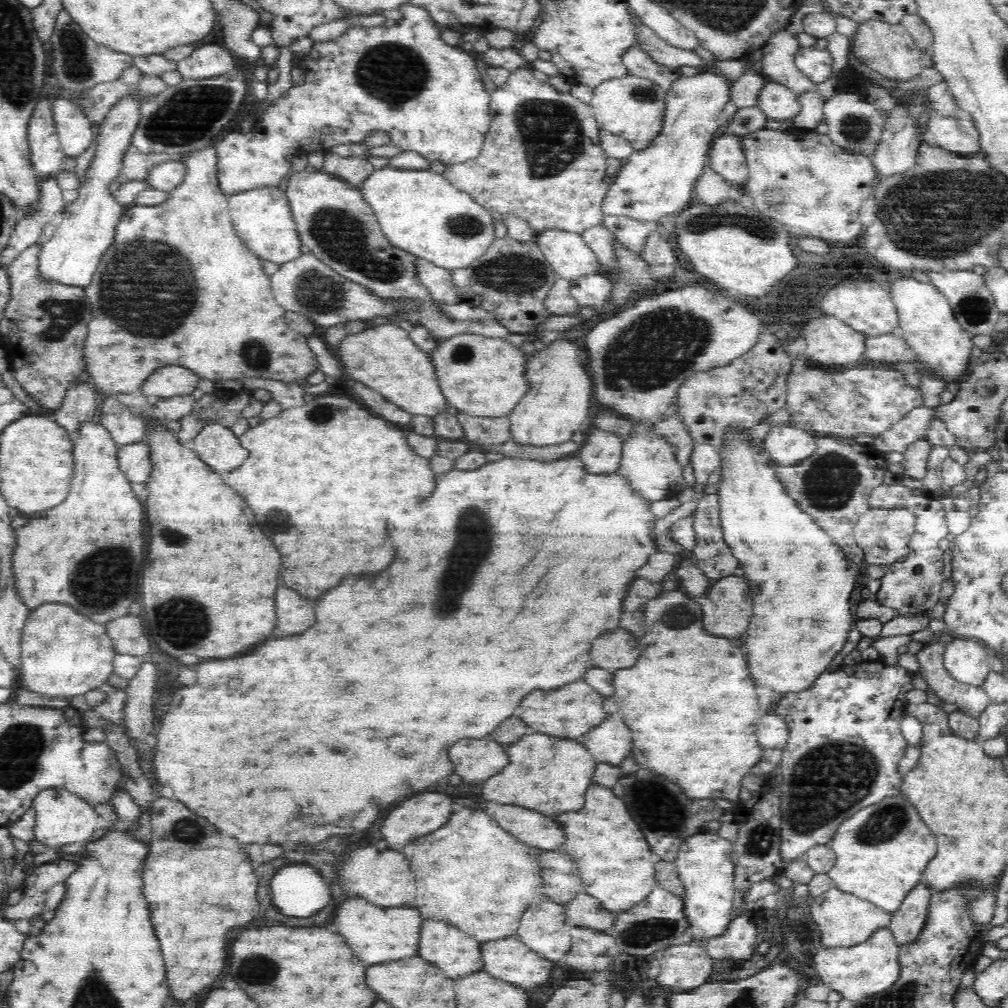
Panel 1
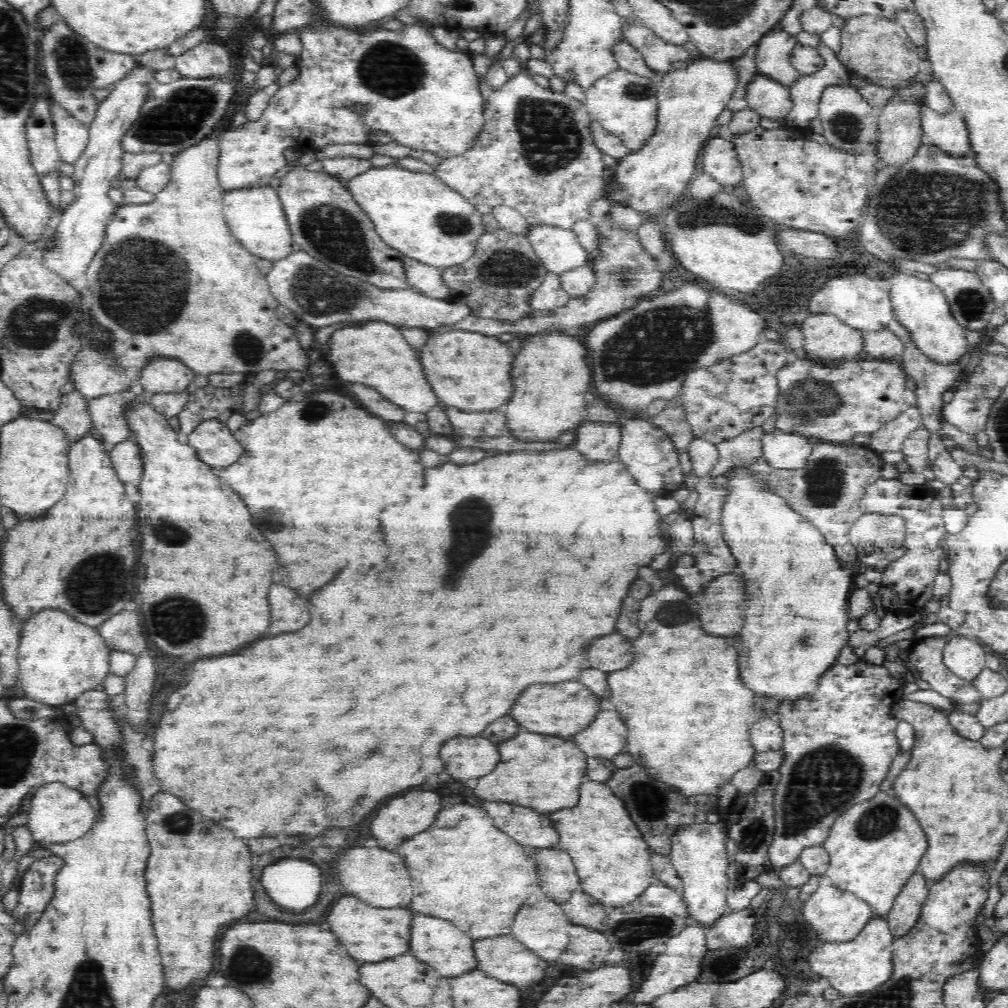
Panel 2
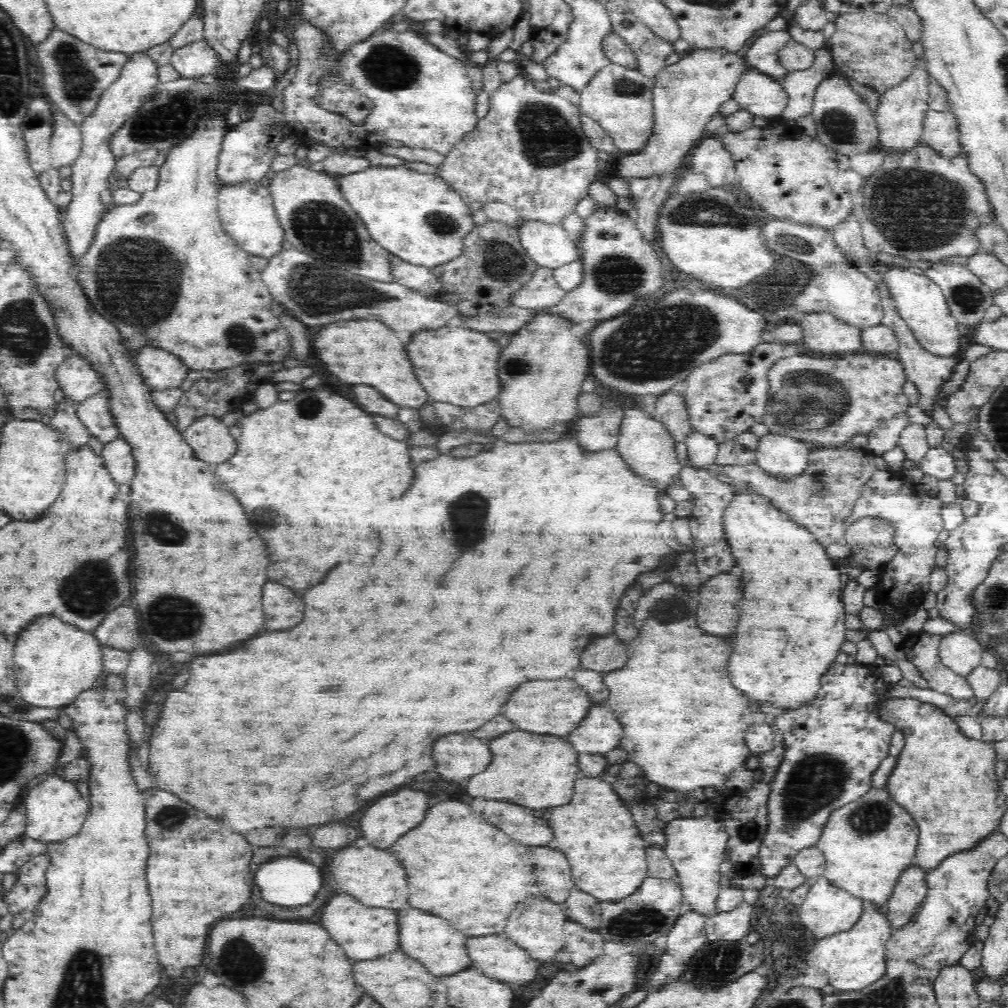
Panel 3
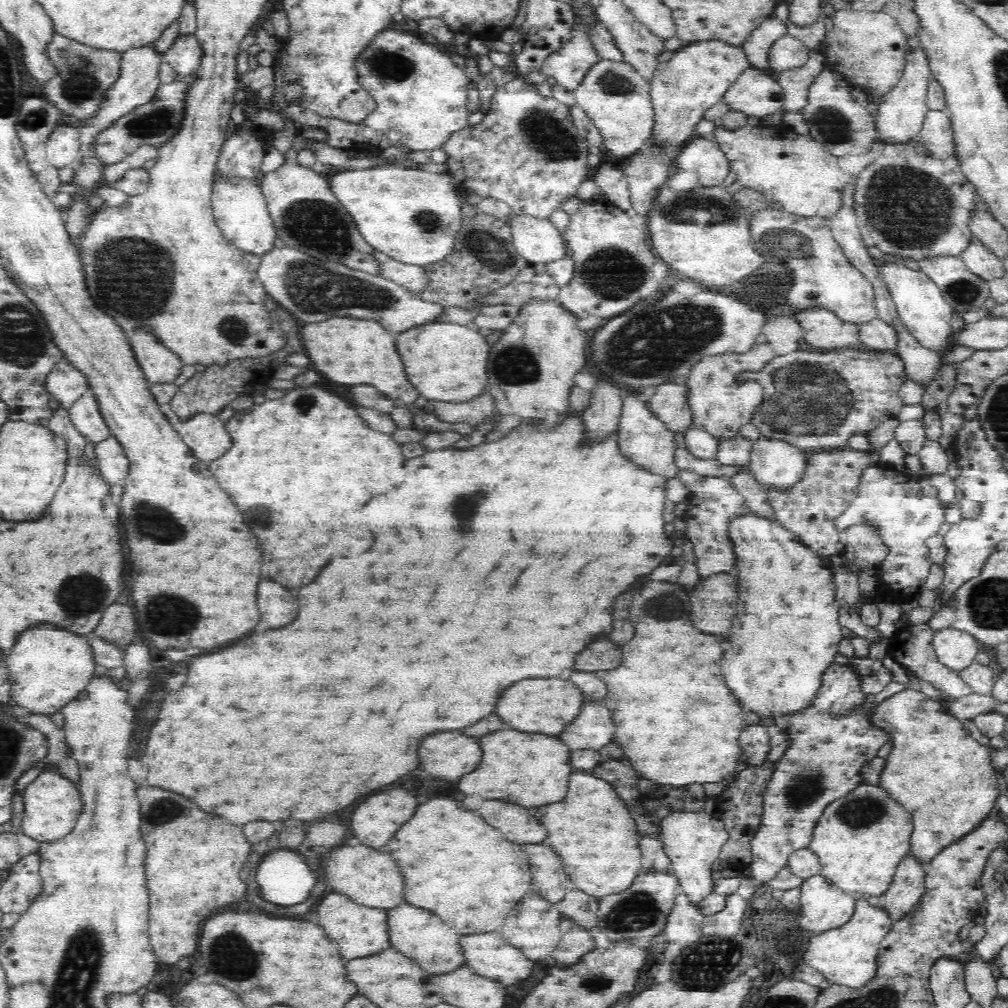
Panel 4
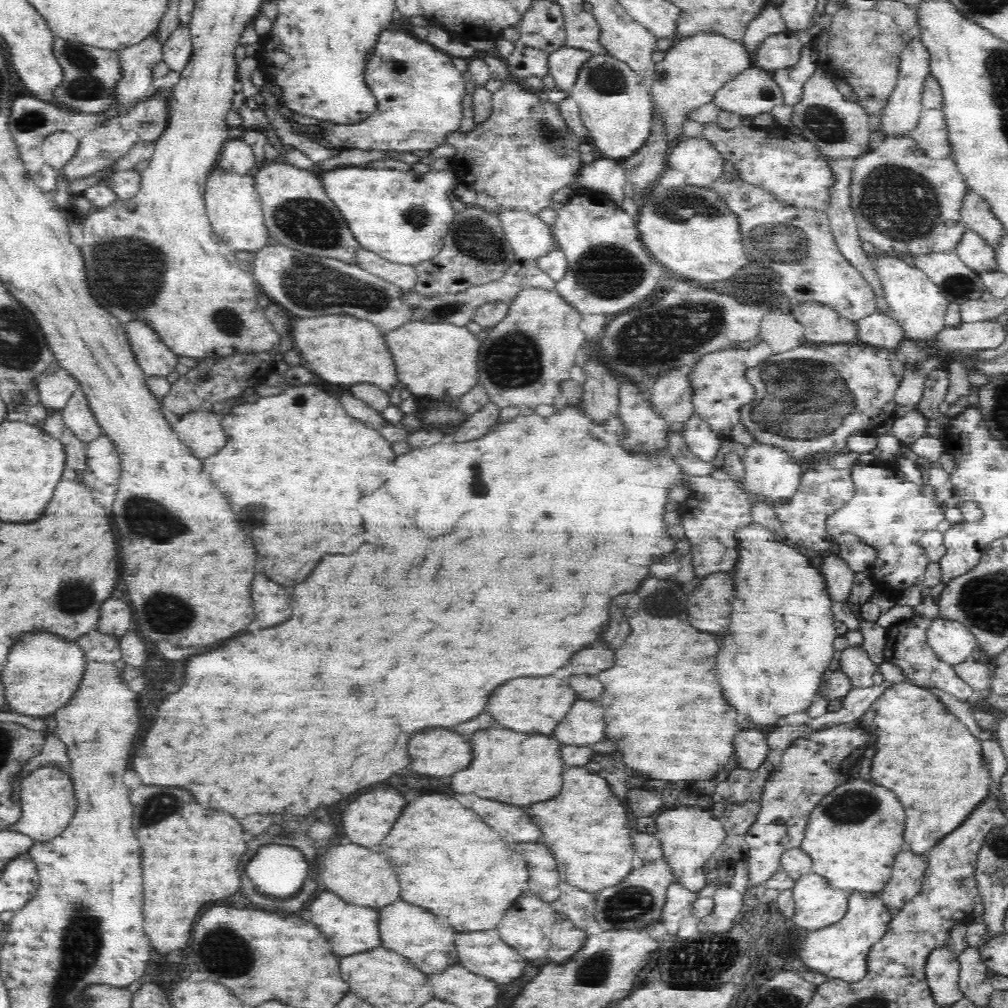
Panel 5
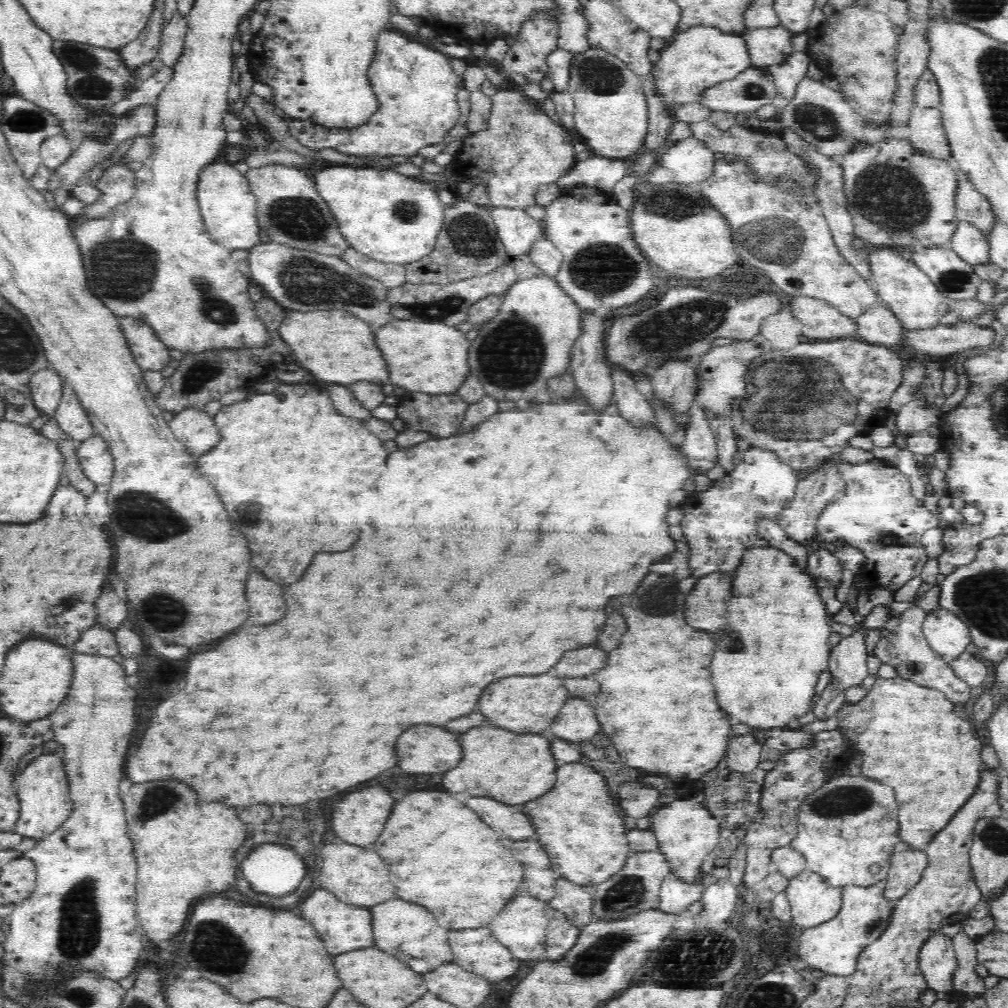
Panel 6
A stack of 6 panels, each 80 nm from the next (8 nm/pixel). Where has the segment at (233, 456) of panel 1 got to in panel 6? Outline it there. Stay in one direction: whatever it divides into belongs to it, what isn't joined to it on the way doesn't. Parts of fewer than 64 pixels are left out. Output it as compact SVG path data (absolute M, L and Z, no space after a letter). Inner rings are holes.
M183 408L174 413L167 425L176 441L180 441L196 457L218 444L218 429L203 409Z

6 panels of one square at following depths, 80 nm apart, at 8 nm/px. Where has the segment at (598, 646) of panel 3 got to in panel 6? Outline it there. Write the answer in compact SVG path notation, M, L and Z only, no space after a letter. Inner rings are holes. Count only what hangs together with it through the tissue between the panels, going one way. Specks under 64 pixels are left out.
M588 646L564 652L552 670L556 672L556 677L585 677L600 670L605 660L606 654L602 650Z

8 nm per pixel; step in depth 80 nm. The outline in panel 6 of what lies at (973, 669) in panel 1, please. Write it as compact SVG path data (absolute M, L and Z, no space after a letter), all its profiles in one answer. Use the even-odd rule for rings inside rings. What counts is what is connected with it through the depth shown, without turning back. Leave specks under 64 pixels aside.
M944 607L925 614L921 629L927 643L948 660L957 657L971 643L971 636L964 621Z

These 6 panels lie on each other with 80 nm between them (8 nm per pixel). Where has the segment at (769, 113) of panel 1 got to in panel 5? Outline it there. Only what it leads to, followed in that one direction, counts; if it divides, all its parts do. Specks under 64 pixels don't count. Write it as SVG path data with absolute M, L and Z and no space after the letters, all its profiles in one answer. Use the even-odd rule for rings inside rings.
M753 66L718 88L711 103L720 111L754 117L784 104L782 100L782 91L771 73Z

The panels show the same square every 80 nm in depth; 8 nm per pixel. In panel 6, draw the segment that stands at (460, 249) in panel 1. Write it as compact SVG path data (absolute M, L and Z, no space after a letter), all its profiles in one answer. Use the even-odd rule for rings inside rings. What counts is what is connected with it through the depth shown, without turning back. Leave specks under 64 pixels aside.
M350 166L327 167L311 176L315 191L326 203L331 217L337 224L338 232L349 247L366 259L380 263L406 265L414 263L433 250L433 242L442 229L442 202L436 193L440 188L453 188L452 169L442 173L445 181L430 182L421 178L402 175L393 170L374 168L353 168Z

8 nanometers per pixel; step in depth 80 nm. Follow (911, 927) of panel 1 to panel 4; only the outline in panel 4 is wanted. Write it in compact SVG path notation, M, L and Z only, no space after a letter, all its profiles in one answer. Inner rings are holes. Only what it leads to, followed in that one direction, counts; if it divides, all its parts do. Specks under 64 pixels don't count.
M909 853L898 861L894 869L894 878L888 889L874 901L882 904L894 922L918 902L919 896L922 896L924 891L924 863Z

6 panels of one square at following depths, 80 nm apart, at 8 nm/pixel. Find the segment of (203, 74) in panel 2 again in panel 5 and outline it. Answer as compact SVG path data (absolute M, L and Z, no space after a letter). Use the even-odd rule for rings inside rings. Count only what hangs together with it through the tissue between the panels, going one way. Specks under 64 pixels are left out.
M179 22L162 43L161 53L162 61L170 70L181 72L191 55L189 28Z

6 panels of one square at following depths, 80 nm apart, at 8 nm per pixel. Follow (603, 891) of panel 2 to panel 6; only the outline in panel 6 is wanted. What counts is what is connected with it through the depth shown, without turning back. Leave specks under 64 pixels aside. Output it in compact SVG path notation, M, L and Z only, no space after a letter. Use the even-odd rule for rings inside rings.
M579 761L558 762L554 774L554 786L546 794L522 804L522 812L534 826L534 838L548 854L552 870L560 872L564 879L593 885L612 878L632 847L624 836L626 828L620 816L614 812L618 806L614 806L605 776Z

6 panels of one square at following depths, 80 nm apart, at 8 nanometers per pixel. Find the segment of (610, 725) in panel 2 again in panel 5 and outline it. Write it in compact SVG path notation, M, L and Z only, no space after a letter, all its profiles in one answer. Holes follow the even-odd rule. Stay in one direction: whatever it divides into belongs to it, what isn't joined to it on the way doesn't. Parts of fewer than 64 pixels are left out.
M576 699L550 736L560 745L588 746L596 744L605 737L603 712L595 700Z

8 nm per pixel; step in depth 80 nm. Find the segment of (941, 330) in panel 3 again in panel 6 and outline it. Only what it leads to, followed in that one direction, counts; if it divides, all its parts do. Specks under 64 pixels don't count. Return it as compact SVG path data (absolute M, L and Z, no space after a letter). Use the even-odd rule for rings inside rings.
M875 246L867 254L871 273L866 279L869 288L876 292L879 300L889 305L904 330L928 330L940 324L940 319L950 311L952 304L912 260L902 258L892 247Z

